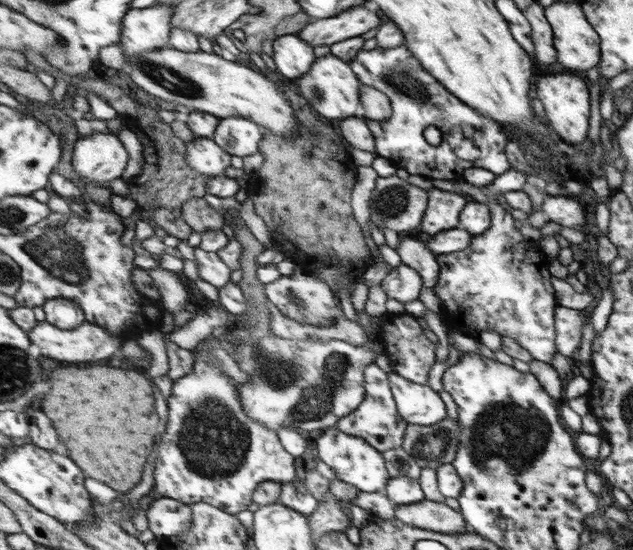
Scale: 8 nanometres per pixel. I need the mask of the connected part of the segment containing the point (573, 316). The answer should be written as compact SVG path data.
M563 307L556 309L556 343L557 354L574 356L581 342L581 330L590 321L589 313L583 315L580 310Z

